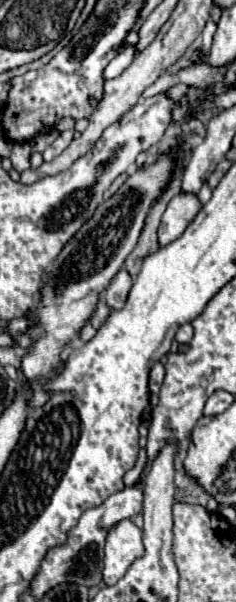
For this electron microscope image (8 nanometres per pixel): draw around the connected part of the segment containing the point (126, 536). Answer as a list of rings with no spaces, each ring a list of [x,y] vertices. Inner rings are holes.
[[[130,519],[118,521],[106,535],[106,557],[102,571],[106,585],[114,585],[142,555],[142,529],[136,527]]]

